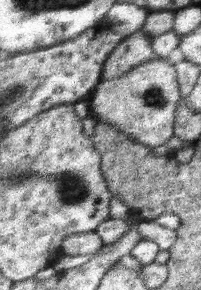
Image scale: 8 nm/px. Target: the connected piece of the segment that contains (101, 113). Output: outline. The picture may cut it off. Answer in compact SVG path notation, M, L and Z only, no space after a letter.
M155 57L129 74L102 81L88 97L90 113L119 127L133 139L153 147L165 145L174 136L175 115L181 101L176 69L166 58Z

